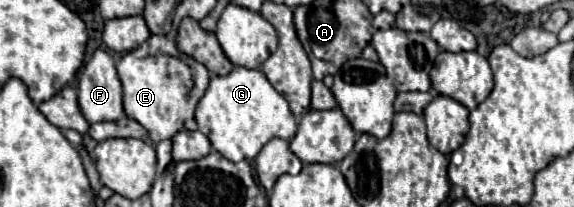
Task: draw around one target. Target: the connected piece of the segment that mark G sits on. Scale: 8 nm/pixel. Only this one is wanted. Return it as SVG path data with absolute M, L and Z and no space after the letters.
M235 67L225 77L211 77L205 95L197 103L195 121L199 131L211 141L211 147L233 163L255 159L267 141L275 137L289 141L297 131L295 117L285 97L275 91L261 71L245 67Z

